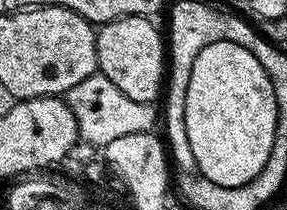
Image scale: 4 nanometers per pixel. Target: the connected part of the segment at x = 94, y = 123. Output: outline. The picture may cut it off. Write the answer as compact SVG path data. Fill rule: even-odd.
M94 73L78 82L66 94L66 101L77 120L79 139L104 148L108 142L114 142L127 134L146 133L155 129L158 122L158 110L154 104L136 102L110 78L102 73Z

